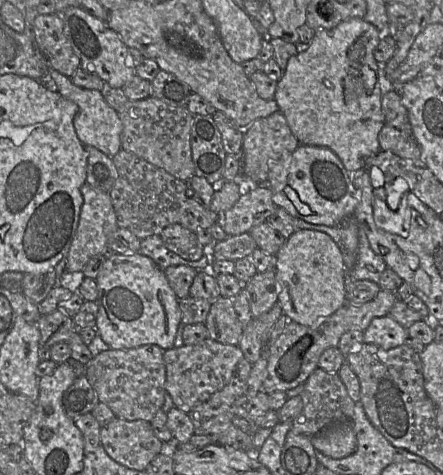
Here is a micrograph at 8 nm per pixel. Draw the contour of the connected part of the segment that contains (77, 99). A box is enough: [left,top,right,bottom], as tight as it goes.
[49,70,123,158]

